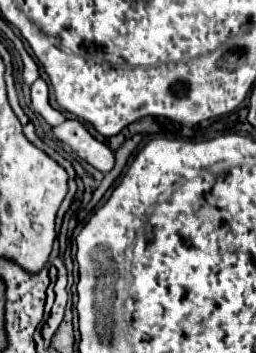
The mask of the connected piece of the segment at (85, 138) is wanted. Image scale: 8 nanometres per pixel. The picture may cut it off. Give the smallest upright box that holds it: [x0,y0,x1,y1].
[52,121,114,173]

